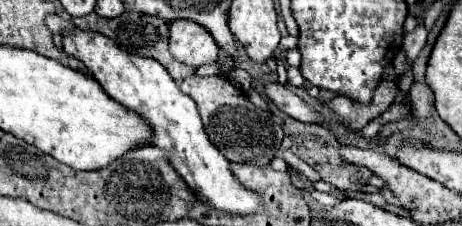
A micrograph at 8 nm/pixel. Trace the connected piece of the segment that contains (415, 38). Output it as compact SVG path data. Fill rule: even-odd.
M418 25L414 31L405 33L402 47L406 51L408 61L414 62L427 40L428 31L424 25Z

